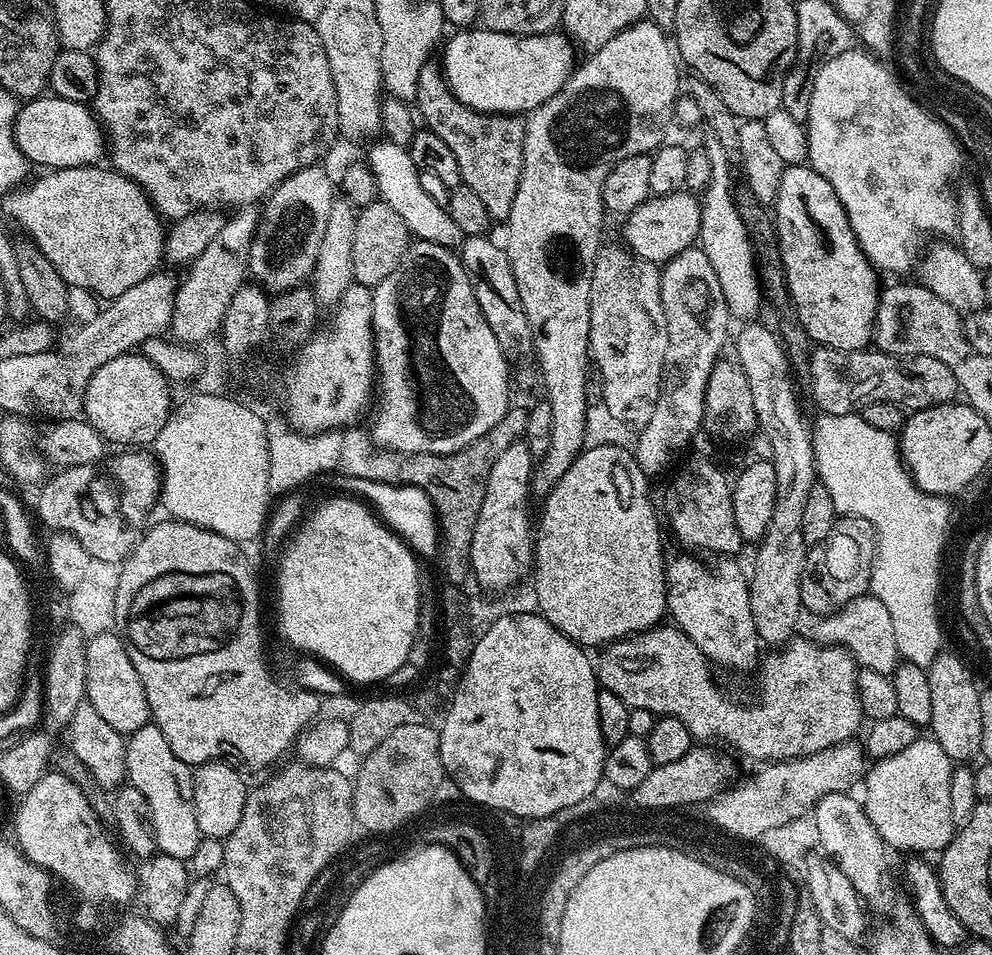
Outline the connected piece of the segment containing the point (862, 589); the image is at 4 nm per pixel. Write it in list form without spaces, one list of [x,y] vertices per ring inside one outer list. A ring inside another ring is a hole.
[[[841,516],[822,538],[822,542],[811,545],[808,557],[802,570],[802,582],[800,583],[800,606],[805,613],[813,612],[813,617],[823,618],[836,612],[839,608],[845,608],[850,601],[865,595],[872,587],[872,564],[876,560],[876,531],[866,518],[857,516]]]

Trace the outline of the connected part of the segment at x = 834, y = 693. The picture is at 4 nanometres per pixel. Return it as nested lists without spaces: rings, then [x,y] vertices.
[[[657,626],[649,628],[647,632],[638,632],[634,636],[628,637],[627,640],[615,640],[613,644],[607,645],[599,653],[600,661],[595,661],[594,667],[596,670],[596,679],[599,687],[605,692],[610,694],[618,694],[618,698],[622,698],[622,702],[626,702],[626,706],[630,709],[637,708],[638,710],[652,711],[654,716],[659,718],[662,716],[673,716],[678,718],[686,730],[692,736],[693,741],[696,742],[714,742],[710,740],[721,740],[724,744],[729,744],[733,748],[733,753],[741,752],[744,756],[749,756],[752,760],[760,760],[759,762],[787,762],[796,759],[797,756],[809,756],[815,752],[821,752],[826,750],[830,746],[838,746],[842,742],[853,739],[857,734],[856,731],[861,728],[865,723],[866,717],[864,714],[864,708],[860,704],[860,695],[858,694],[858,686],[856,685],[856,678],[858,675],[858,665],[845,648],[840,648],[837,644],[821,644],[815,639],[809,638],[809,640],[799,640],[799,638],[793,638],[783,645],[779,650],[772,650],[772,652],[763,657],[758,664],[758,673],[760,672],[760,681],[756,684],[756,704],[739,704],[736,700],[731,700],[722,689],[716,685],[716,680],[712,677],[714,673],[713,665],[702,654],[702,650],[698,650],[698,646],[694,646],[694,642],[690,642],[690,638],[686,635],[682,629],[675,626]]]

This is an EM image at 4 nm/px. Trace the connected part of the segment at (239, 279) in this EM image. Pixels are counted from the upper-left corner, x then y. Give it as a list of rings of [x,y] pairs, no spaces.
[[[252,206],[233,211],[231,215],[225,219],[222,230],[218,230],[214,242],[210,242],[210,246],[202,250],[200,257],[192,261],[187,269],[188,277],[179,281],[170,325],[170,336],[173,341],[189,346],[200,346],[203,345],[203,340],[215,337],[224,322],[230,298],[234,298],[234,294],[238,294],[238,290],[246,282],[249,275],[250,248],[256,237],[256,230],[260,227],[262,216]]]

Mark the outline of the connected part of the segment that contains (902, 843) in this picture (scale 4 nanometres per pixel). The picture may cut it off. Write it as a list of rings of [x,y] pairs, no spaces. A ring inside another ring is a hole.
[[[917,738],[914,746],[906,746],[906,750],[901,750],[890,758],[875,761],[867,769],[862,781],[862,789],[864,788],[862,803],[874,829],[889,849],[897,848],[900,852],[912,852],[908,854],[928,854],[924,852],[939,854],[952,841],[958,831],[950,814],[950,778],[953,767],[952,759],[947,756],[946,751],[942,750],[942,746],[936,740]]]

